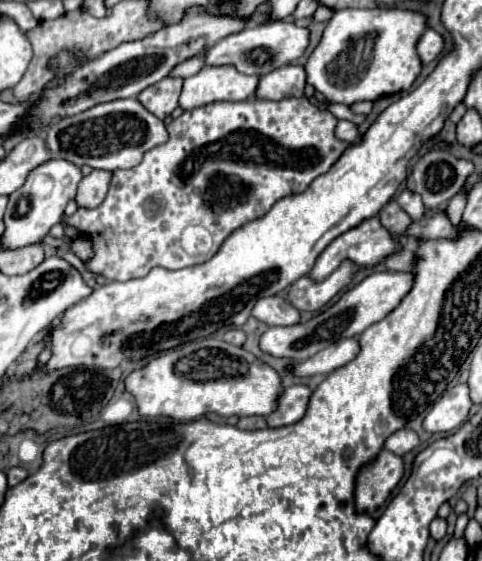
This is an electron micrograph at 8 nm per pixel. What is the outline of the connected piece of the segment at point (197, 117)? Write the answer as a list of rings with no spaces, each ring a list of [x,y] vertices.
[[[252,96],[244,102],[214,102],[188,110],[168,124],[168,142],[148,150],[138,166],[114,172],[110,190],[100,206],[78,208],[72,216],[62,216],[50,230],[50,236],[64,240],[70,246],[72,238],[66,236],[66,228],[76,228],[84,234],[94,250],[92,258],[84,262],[84,268],[92,274],[102,274],[106,280],[142,278],[154,266],[178,270],[200,264],[202,258],[188,256],[182,250],[182,230],[190,224],[206,228],[206,260],[210,260],[230,230],[238,230],[238,226],[260,218],[274,202],[278,202],[278,198],[300,194],[318,174],[324,174],[338,160],[338,154],[350,144],[334,136],[336,122],[338,120],[328,110],[320,110],[308,98],[272,102]]]

